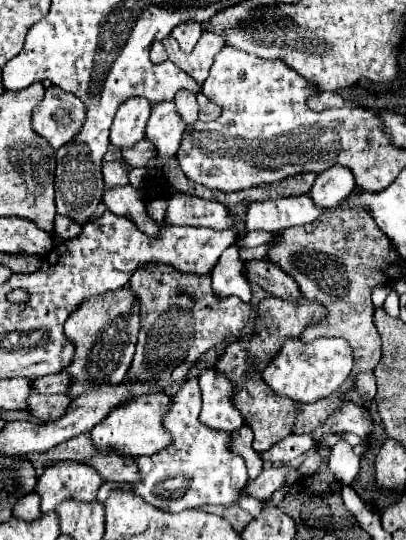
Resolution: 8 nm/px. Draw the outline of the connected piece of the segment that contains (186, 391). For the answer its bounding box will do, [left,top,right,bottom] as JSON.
[98,377,258,515]

